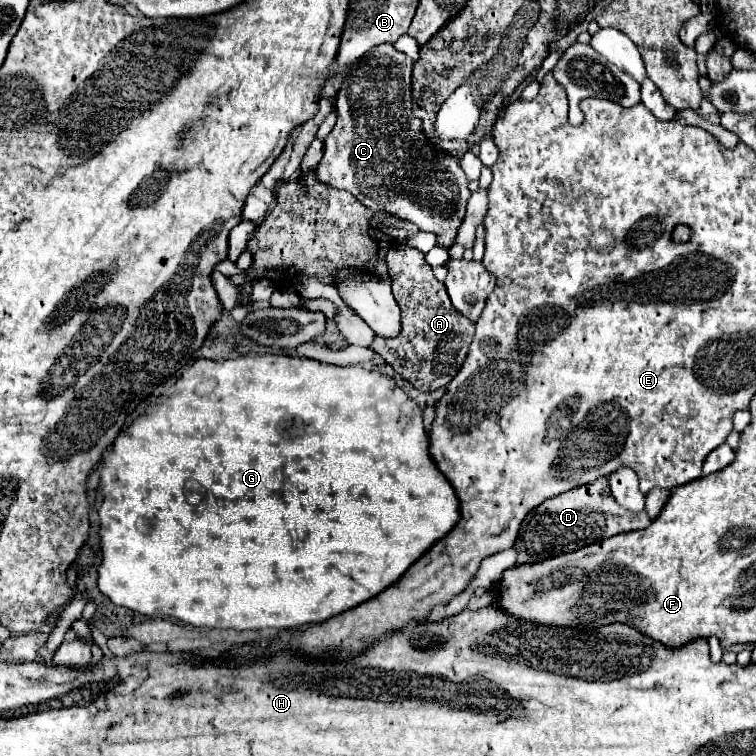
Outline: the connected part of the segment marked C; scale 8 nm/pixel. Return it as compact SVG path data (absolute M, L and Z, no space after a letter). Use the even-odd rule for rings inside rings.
M378 45L370 57L374 59L358 59L356 63L352 63L348 67L348 73L344 77L344 85L336 97L336 115L338 115L338 121L332 129L332 133L326 137L324 141L324 157L316 169L316 179L324 185L330 185L334 189L344 189L348 193L352 193L364 207L368 207L370 211L386 211L390 215L394 215L398 221L408 221L408 223L414 223L420 231L430 231L434 233L438 239L436 239L436 245L438 247L444 247L444 249L450 249L454 243L456 243L456 235L458 235L458 229L464 221L464 211L466 211L466 201L470 197L470 189L468 189L468 179L460 167L460 161L456 155L450 155L446 151L442 151L440 147L436 147L434 143L430 143L426 139L426 135L422 133L422 121L412 113L412 91L410 91L410 83L412 83L412 61L398 53L392 45Z

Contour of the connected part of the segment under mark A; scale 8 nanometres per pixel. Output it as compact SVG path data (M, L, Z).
M404 243L394 245L386 255L386 265L392 293L400 307L402 329L396 339L384 339L376 335L370 349L382 355L384 361L390 363L392 369L416 389L436 391L446 387L466 359L474 337L474 323L454 309L444 283L438 283L432 267L424 261L424 253L418 249L412 249Z

